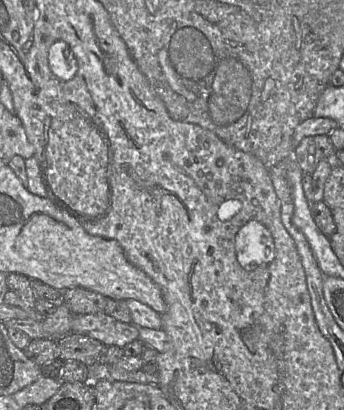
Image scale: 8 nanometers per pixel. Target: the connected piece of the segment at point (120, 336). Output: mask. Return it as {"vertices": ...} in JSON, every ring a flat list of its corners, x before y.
{"vertices":[[107,313,74,315,71,332,99,340,105,346,121,348,139,338,139,327,118,321]]}

